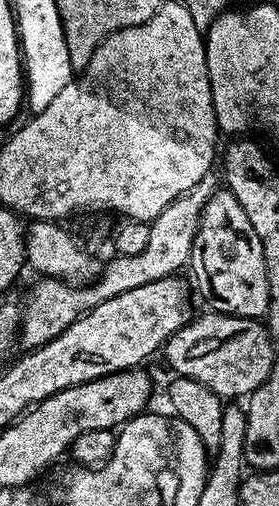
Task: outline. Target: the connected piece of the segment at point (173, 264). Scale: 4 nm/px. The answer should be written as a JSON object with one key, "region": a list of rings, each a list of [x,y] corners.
{"region":[[[210,174],[199,183],[193,187],[190,192],[185,192],[182,194],[182,196],[179,197],[175,202],[171,202],[171,206],[167,206],[167,210],[163,210],[163,214],[159,214],[159,218],[155,218],[153,221],[151,221],[151,231],[149,233],[149,241],[147,242],[147,246],[140,252],[139,254],[135,254],[134,256],[118,256],[114,255],[112,257],[113,261],[110,262],[109,265],[106,266],[105,269],[101,272],[101,277],[98,278],[97,281],[94,282],[94,284],[89,284],[86,286],[86,288],[76,288],[76,283],[68,282],[66,279],[63,278],[41,278],[38,280],[41,280],[38,282],[37,285],[34,286],[33,289],[29,292],[29,297],[26,298],[25,304],[23,303],[23,311],[21,313],[21,319],[19,321],[19,344],[22,344],[22,349],[25,350],[32,350],[35,348],[38,348],[39,346],[43,346],[45,343],[48,342],[48,340],[54,340],[55,337],[57,337],[59,334],[63,334],[63,330],[67,330],[67,326],[71,326],[71,322],[75,322],[80,318],[82,314],[85,312],[90,312],[92,308],[95,306],[99,306],[99,302],[107,302],[107,298],[115,298],[115,294],[123,294],[127,290],[135,290],[135,286],[145,286],[147,282],[155,282],[159,278],[163,278],[164,276],[171,276],[177,273],[180,273],[182,270],[181,267],[186,267],[186,265],[189,264],[189,255],[191,254],[191,250],[193,249],[193,243],[195,242],[195,234],[197,233],[197,227],[199,226],[199,218],[201,217],[201,211],[203,210],[203,206],[206,204],[207,201],[211,198],[211,194],[213,192],[218,191],[219,188],[219,180],[217,177],[217,180],[215,178],[216,175]]]}

